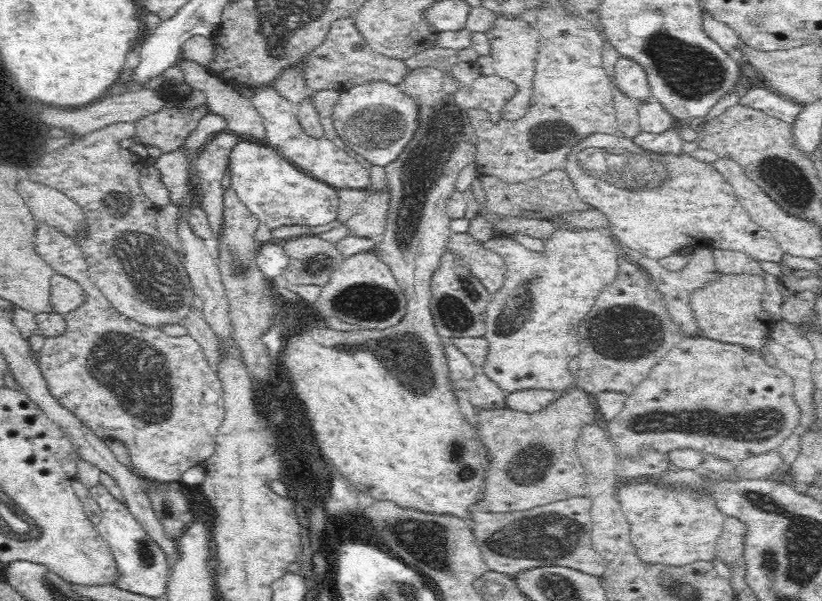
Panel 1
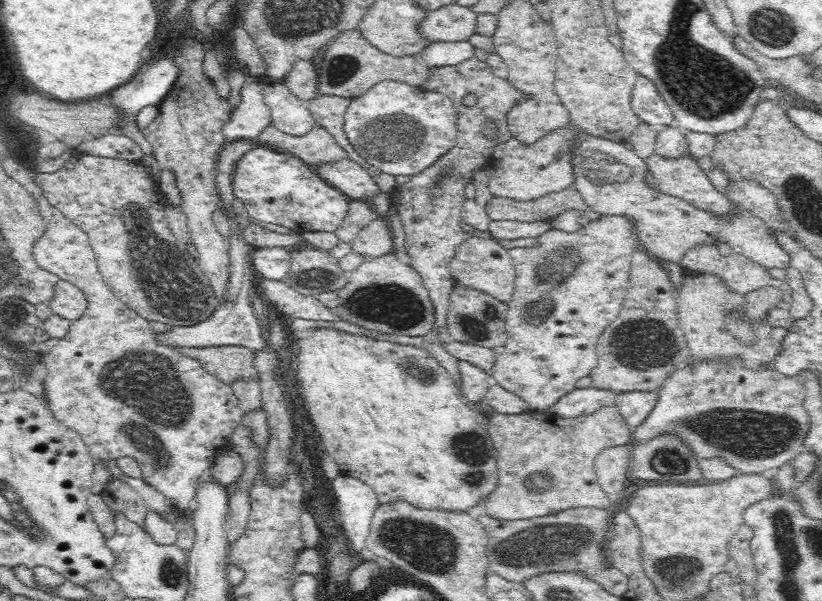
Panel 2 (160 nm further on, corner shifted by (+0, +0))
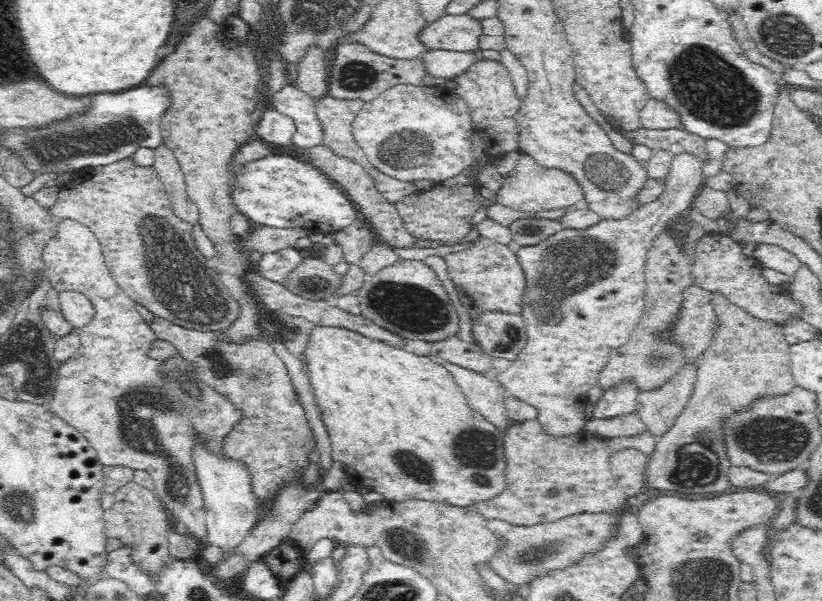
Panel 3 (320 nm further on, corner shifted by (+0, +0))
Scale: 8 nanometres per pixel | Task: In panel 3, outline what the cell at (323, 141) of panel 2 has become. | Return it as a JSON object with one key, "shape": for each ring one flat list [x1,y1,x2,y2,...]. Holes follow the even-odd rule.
{"shape":[[324,142,316,144,316,146,308,146,308,148,290,143,290,148,296,150,296,152,300,152,302,156,306,156,315,167,318,167,322,173,325,173,333,182,338,184,357,207,360,214,364,215,370,221,378,239,384,239,384,241,389,242,394,248,416,248,414,244,420,242,420,240,415,240,411,234,406,232,403,220,399,216,397,209,393,203,377,191,373,178,366,172,366,169,362,165,356,163,354,159,348,156,332,151]]}

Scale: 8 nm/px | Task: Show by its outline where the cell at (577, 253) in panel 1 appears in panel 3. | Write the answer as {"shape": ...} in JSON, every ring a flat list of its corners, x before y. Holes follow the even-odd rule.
{"shape":[[687,150,672,154,663,193,656,200,642,204,630,216,621,219,601,218,579,233,576,228,565,228,551,234,538,245,515,248,526,280,526,288,520,300,521,304,523,302,523,318,529,338,526,338,524,348,518,351,510,366,496,376,507,395,518,398,537,410,537,419,548,434,578,436,584,431,584,398,597,385,596,378,609,360,608,351,630,342,631,334,638,327,646,310,646,252,652,246,652,241,666,232,670,217,693,209,692,200,702,186,704,177,701,163,695,160,693,154]]}

